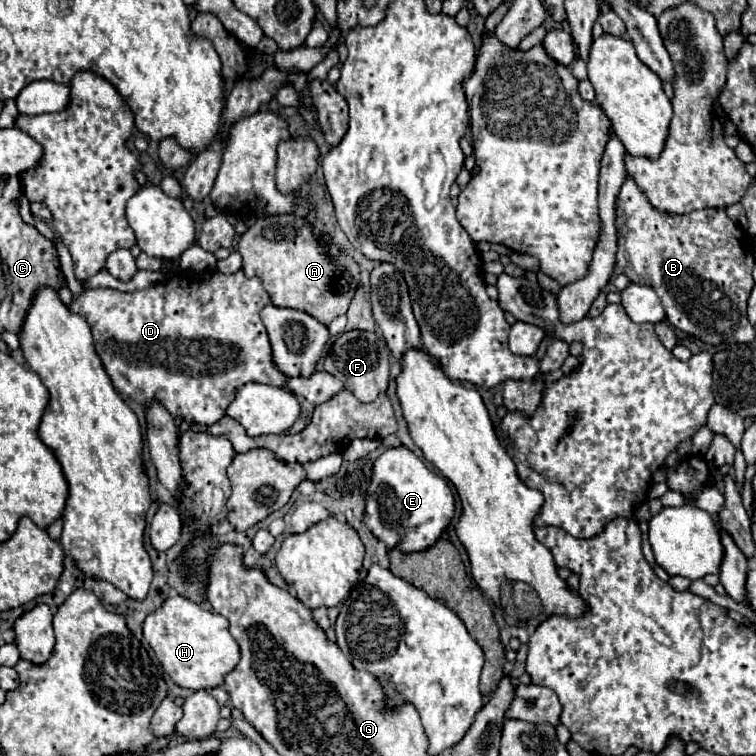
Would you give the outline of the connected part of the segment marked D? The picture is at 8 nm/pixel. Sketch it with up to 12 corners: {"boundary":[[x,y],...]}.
{"boundary":[[243,269],[99,287],[87,319],[119,393],[213,425],[285,387]]}

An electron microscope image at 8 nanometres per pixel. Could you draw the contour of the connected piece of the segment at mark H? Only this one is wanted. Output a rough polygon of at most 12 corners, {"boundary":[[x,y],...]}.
{"boundary":[[181,595],[143,635],[171,681],[223,685],[241,655],[229,621]]}

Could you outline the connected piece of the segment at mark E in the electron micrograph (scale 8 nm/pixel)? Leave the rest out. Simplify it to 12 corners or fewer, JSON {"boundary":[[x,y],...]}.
{"boundary":[[413,451],[375,461],[363,521],[387,549],[433,547],[455,497]]}

